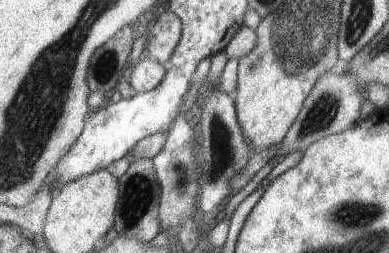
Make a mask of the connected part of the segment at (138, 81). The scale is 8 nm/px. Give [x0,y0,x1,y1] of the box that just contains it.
[130,55,169,94]

